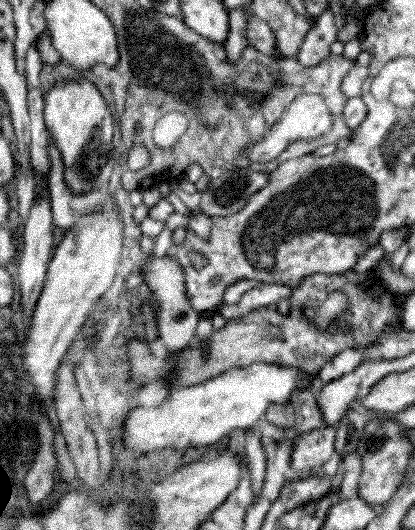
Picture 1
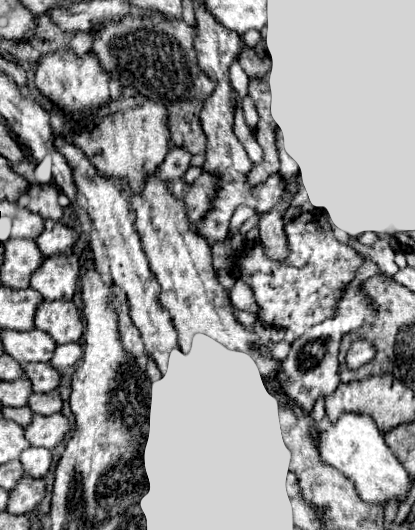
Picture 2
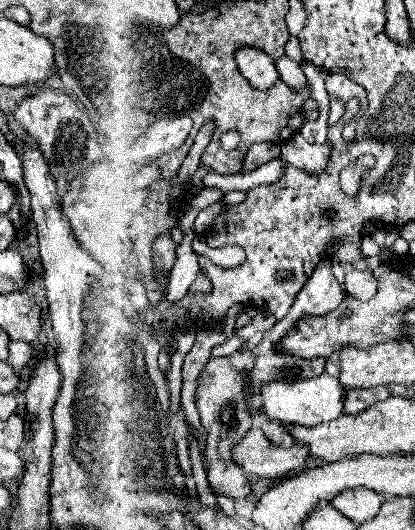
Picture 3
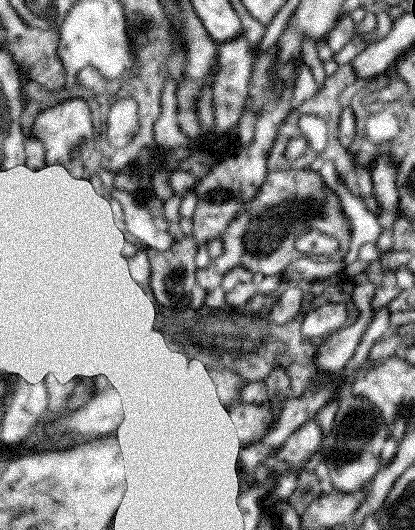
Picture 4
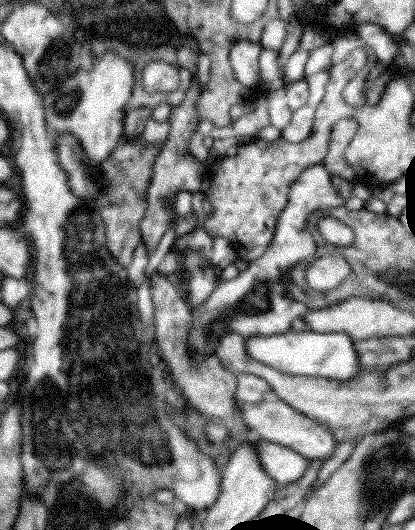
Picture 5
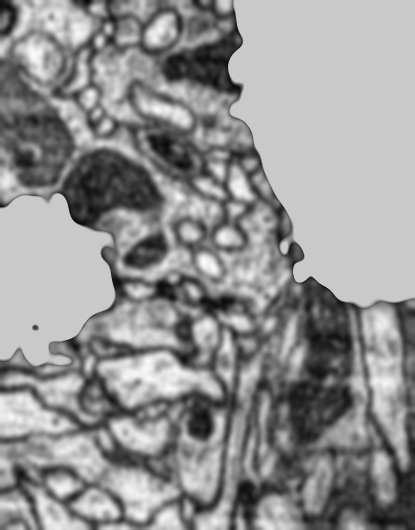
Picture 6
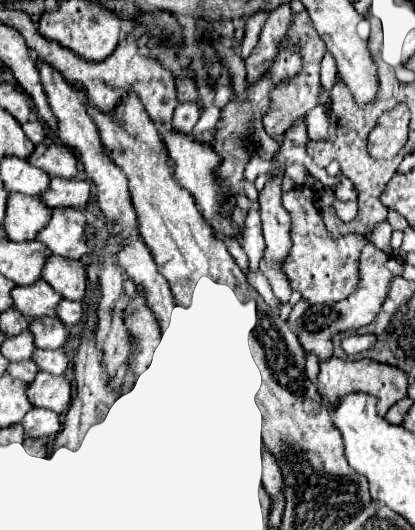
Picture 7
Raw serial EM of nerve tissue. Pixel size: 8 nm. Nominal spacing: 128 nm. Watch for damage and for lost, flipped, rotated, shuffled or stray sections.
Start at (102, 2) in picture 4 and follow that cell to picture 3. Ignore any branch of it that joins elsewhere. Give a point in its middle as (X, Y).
(15, 56)

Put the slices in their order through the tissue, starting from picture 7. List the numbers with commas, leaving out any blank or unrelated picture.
7, 2, 5, 3, 6, 1, 4

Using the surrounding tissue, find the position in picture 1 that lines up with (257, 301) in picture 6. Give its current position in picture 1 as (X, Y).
(180, 317)

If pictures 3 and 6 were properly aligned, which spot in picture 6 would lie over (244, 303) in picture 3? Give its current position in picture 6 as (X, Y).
(176, 282)

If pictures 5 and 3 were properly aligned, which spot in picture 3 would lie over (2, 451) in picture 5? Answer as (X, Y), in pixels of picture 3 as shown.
(22, 529)

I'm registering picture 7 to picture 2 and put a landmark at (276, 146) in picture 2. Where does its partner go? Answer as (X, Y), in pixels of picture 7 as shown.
(274, 109)

